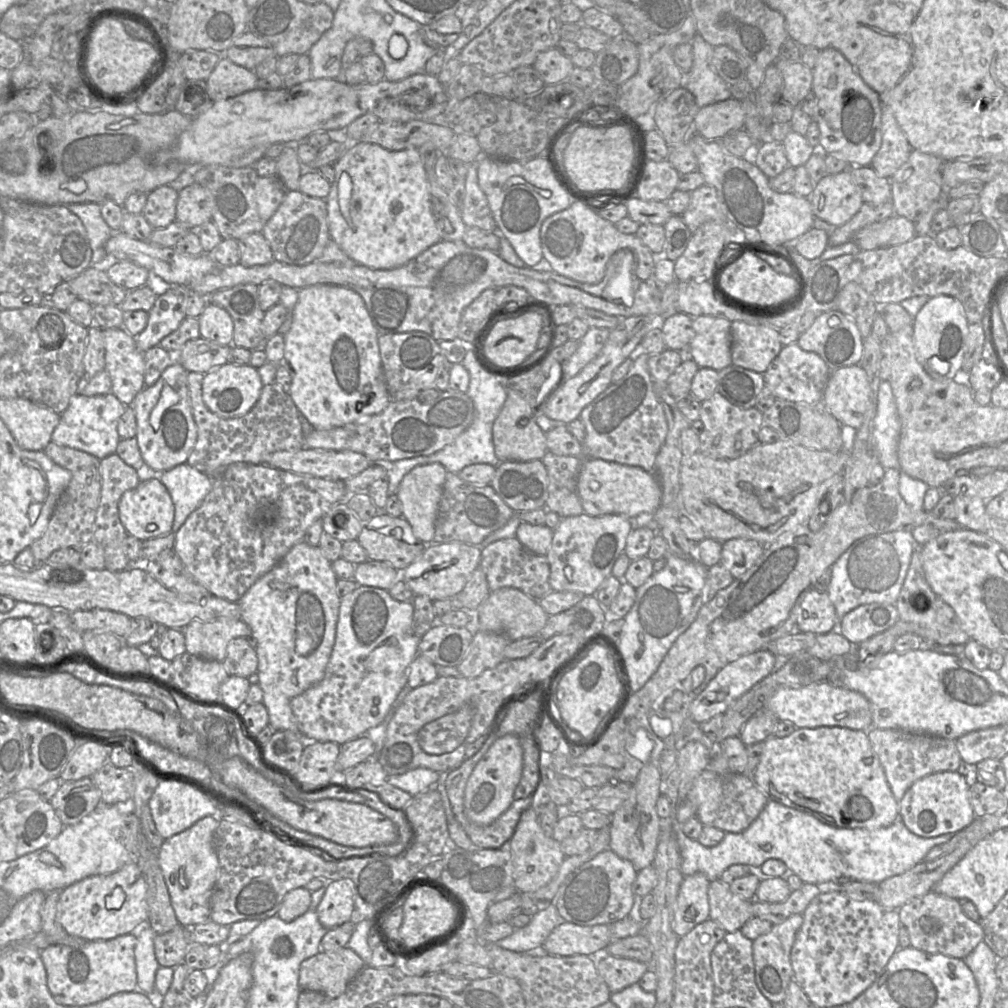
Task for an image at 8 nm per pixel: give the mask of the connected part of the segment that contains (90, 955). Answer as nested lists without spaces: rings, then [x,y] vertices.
[[[120,935],[110,940],[88,941],[83,946],[50,945],[40,951],[47,973],[47,986],[54,1000],[66,1006],[86,1006],[120,992],[137,990],[134,949],[137,936]]]

